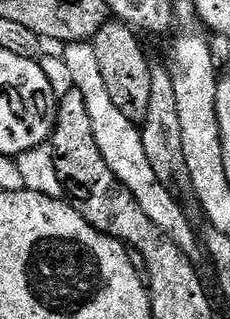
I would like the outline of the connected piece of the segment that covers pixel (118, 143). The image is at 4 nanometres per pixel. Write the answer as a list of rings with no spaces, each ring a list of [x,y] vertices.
[[[70,43],[64,46],[61,53],[62,59],[70,70],[73,79],[73,88],[83,96],[86,102],[87,113],[90,114],[92,133],[95,143],[102,154],[107,167],[115,173],[120,183],[135,197],[136,203],[151,221],[155,222],[157,228],[164,231],[165,235],[173,241],[183,253],[194,263],[198,262],[203,249],[195,235],[195,231],[182,207],[176,199],[170,195],[160,176],[151,166],[147,158],[147,151],[143,146],[141,130],[138,124],[124,116],[115,103],[104,84],[103,73],[100,72],[99,61],[96,60],[95,49],[88,43]]]

